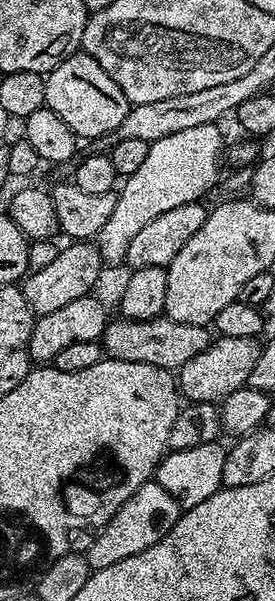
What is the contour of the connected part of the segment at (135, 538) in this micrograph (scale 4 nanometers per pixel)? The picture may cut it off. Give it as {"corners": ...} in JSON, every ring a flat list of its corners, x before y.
{"corners":[[154,479,147,481,126,503,118,507,116,514,99,526,100,534,93,536,90,547,86,551,89,567,92,571,102,567,111,567,113,563,122,563,122,559,130,559,130,555,138,555,138,551,146,551,146,547,154,547,158,539,162,539,178,523,182,506]]}

